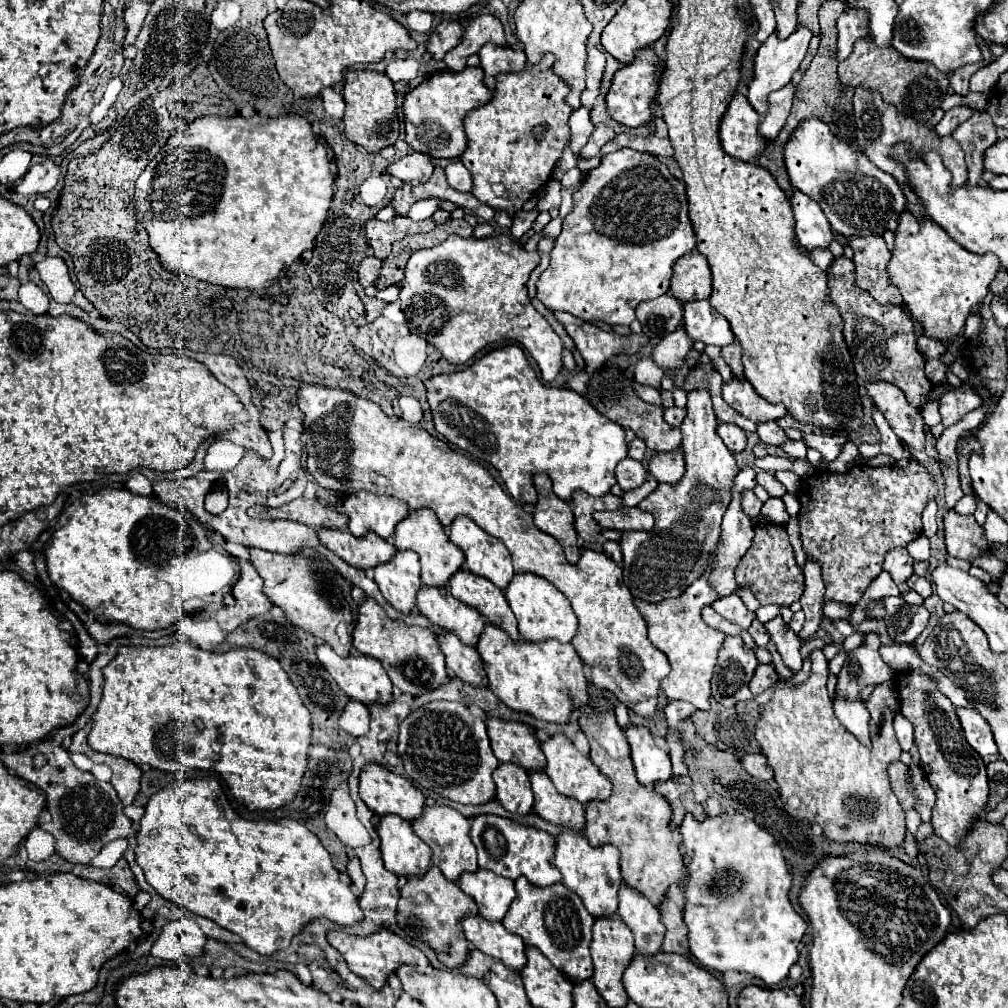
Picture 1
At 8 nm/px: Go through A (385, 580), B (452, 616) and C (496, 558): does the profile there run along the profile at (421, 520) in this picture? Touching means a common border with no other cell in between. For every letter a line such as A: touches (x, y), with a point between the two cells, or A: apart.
A: touches (418, 560)
B: touches (434, 587)
C: touches (457, 547)

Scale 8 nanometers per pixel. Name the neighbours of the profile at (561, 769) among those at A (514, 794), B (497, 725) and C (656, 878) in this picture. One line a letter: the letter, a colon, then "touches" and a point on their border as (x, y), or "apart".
A: apart
B: touches (543, 755)
C: touches (605, 777)

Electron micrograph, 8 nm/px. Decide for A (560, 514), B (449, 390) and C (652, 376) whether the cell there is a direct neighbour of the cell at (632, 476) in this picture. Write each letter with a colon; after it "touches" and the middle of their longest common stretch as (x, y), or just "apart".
A: apart
B: touches (615, 468)
C: apart

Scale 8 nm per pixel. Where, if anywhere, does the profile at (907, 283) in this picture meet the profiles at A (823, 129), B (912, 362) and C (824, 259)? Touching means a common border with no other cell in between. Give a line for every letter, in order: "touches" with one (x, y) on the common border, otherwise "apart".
A: touches (897, 219)
B: touches (910, 315)
C: apart

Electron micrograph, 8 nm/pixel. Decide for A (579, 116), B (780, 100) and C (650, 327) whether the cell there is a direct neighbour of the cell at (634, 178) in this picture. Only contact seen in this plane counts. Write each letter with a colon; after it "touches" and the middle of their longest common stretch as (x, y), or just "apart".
A: apart
B: apart
C: touches (647, 300)

